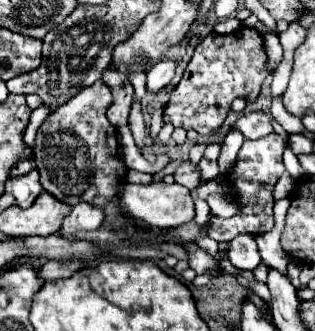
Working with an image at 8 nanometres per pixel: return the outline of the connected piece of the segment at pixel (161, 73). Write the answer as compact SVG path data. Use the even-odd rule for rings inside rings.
M163 59L159 63L155 63L149 71L147 71L147 91L159 91L165 85L169 85L169 81L175 75L175 67L177 63L173 59Z

